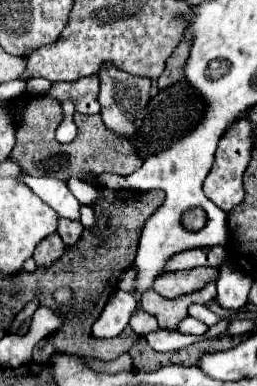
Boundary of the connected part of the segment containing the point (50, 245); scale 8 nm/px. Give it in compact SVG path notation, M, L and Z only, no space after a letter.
M47 235L47 239L43 239L43 243L39 243L39 247L33 253L33 259L39 267L47 267L51 265L55 259L59 259L65 251L65 243L59 239L59 235Z

